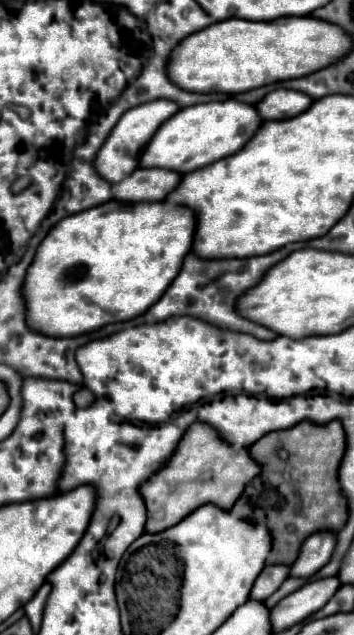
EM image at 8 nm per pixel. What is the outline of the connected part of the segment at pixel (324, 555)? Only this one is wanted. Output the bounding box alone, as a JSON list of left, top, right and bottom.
[289,532,335,578]

